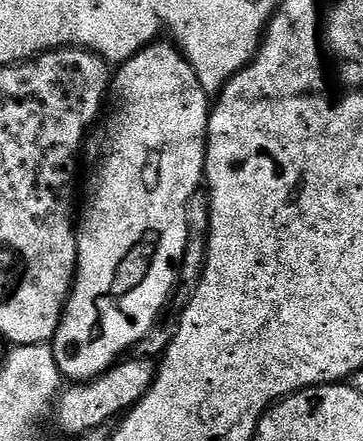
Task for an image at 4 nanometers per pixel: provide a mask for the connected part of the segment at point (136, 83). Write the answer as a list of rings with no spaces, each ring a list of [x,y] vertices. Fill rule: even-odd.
[[[156,39],[146,45],[137,55],[122,62],[114,70],[109,90],[109,104],[105,109],[105,116],[98,122],[97,128],[88,136],[85,142],[85,173],[87,169],[87,186],[81,189],[81,212],[77,217],[77,267],[75,268],[75,283],[71,287],[71,295],[67,298],[67,306],[63,309],[63,317],[53,340],[50,342],[53,355],[57,359],[57,367],[64,378],[75,383],[90,381],[107,372],[124,356],[126,351],[134,350],[135,345],[155,326],[161,314],[168,308],[171,294],[177,284],[177,274],[184,264],[187,255],[187,204],[195,192],[200,192],[204,184],[203,168],[207,154],[207,124],[211,118],[212,102],[209,95],[201,87],[193,67],[183,53],[170,40]]]

